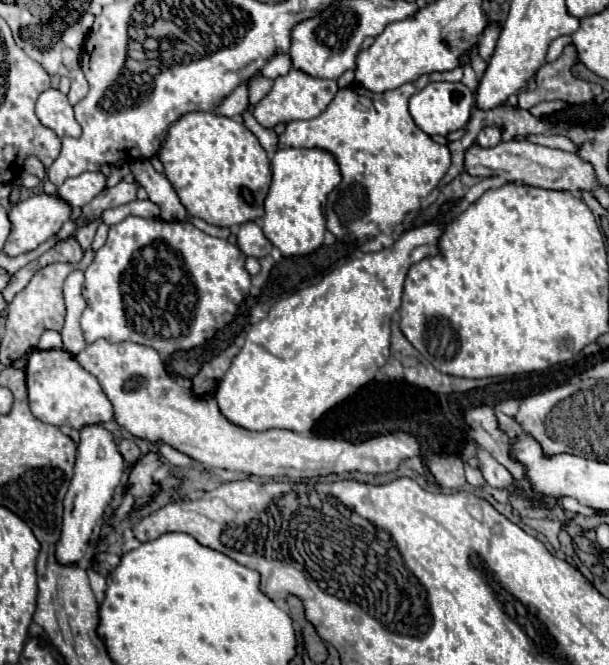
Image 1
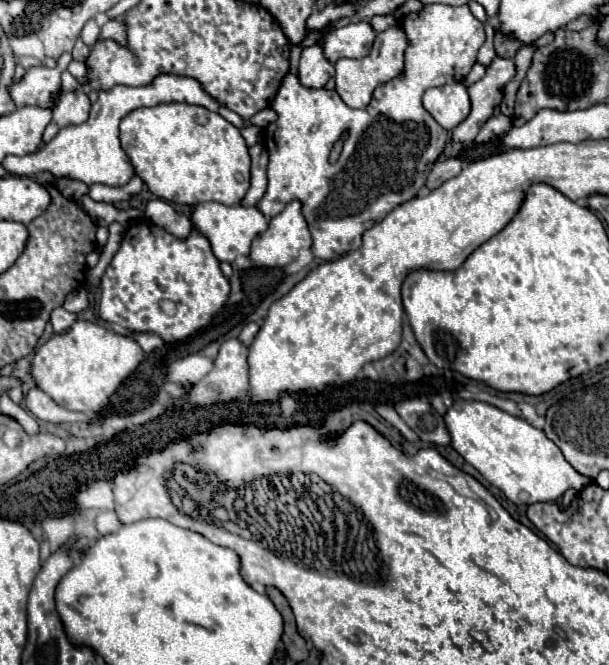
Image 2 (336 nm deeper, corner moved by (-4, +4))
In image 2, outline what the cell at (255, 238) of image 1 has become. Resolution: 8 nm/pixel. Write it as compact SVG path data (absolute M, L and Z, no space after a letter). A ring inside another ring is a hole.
M202 202L194 206L192 224L210 240L212 252L220 262L234 262L238 256L248 256L254 236L268 228L268 220L256 206L224 206L220 202Z

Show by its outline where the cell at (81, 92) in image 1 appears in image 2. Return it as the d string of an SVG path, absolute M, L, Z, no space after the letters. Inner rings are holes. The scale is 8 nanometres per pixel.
M72 90L72 92L64 92L58 106L52 110L52 122L46 126L44 134L42 134L42 142L50 142L56 132L68 124L82 124L84 120L88 120L88 112L90 112L90 98L80 92L80 90Z

